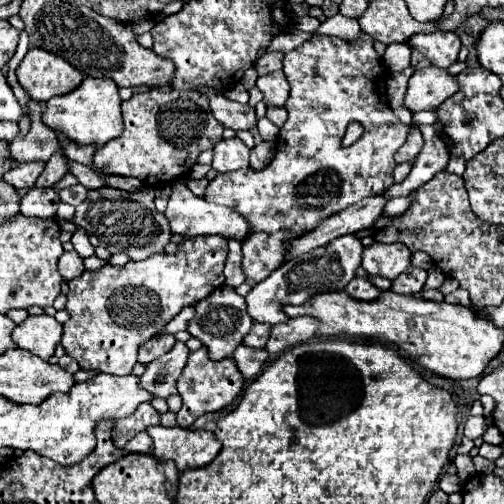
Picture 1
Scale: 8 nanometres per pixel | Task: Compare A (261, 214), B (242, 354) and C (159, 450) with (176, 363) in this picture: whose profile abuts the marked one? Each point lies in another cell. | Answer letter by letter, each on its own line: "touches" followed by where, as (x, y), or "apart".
A: apart
B: apart
C: apart

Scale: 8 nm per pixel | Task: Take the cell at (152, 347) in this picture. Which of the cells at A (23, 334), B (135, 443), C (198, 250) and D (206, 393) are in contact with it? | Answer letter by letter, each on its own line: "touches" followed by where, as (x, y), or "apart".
A: apart
B: apart
C: touches (142, 343)
D: apart

